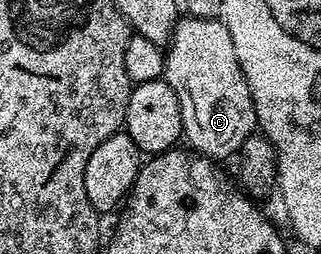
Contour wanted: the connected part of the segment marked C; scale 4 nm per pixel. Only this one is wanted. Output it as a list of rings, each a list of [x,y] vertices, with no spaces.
[[[189,16],[179,17],[178,22],[174,25],[174,34],[171,36],[168,45],[165,47],[166,52],[166,73],[164,80],[176,92],[176,100],[180,104],[180,116],[182,117],[182,132],[189,149],[202,154],[205,158],[211,160],[222,160],[218,158],[233,159],[238,154],[241,145],[244,144],[251,134],[255,133],[258,117],[256,108],[252,104],[252,92],[248,92],[248,84],[244,80],[244,72],[240,68],[240,60],[236,60],[236,48],[232,48],[232,36],[228,32],[225,22],[217,18],[192,18]]]

